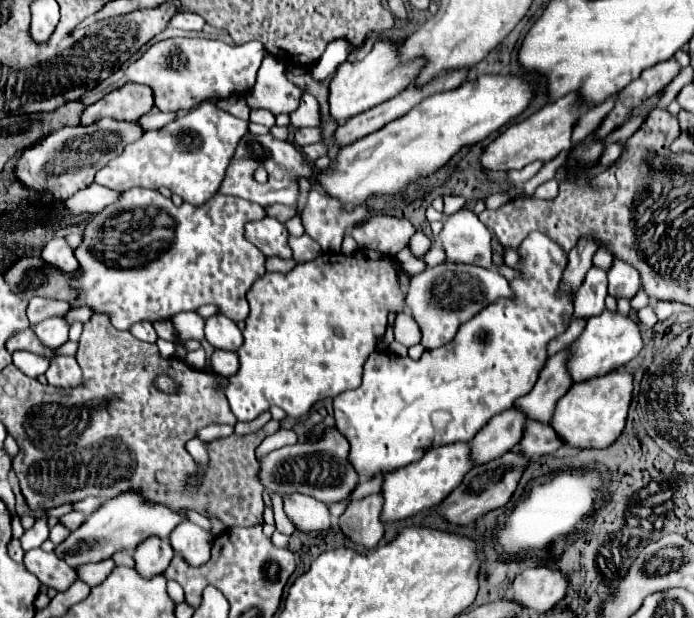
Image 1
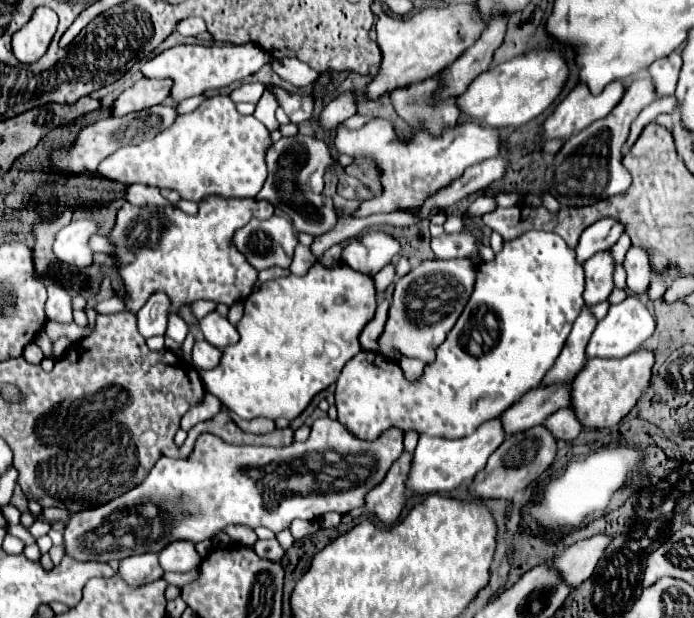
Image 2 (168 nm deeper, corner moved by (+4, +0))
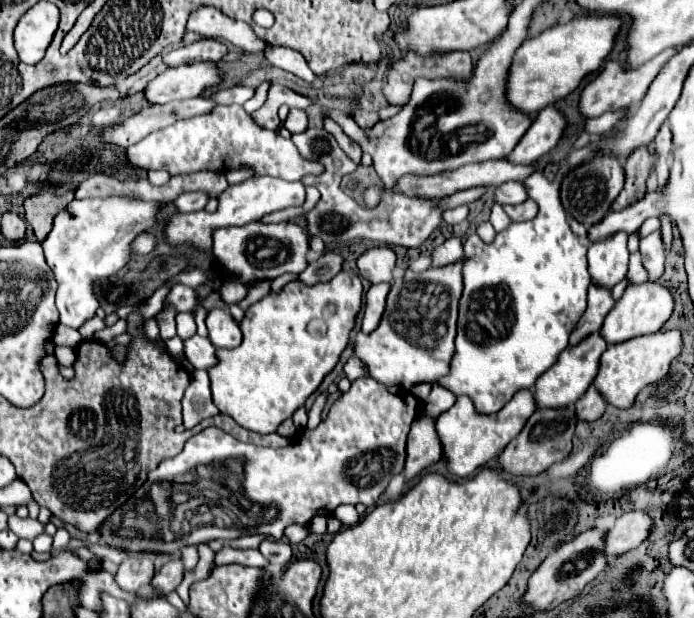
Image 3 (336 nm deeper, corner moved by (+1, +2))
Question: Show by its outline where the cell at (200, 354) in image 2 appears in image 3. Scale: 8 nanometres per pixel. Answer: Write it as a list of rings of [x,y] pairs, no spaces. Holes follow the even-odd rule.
[[[194,335],[184,341],[184,355],[186,359],[194,365],[194,369],[210,369],[216,365],[216,355],[214,355],[214,345],[210,343],[208,337]]]

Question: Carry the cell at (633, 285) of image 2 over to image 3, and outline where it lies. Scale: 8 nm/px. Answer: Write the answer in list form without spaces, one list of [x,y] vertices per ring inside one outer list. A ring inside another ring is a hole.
[[[654,231],[646,237],[642,237],[640,253],[642,253],[642,261],[644,261],[644,267],[650,275],[650,279],[656,281],[664,273],[664,261],[666,261],[666,247],[662,241],[662,233]]]

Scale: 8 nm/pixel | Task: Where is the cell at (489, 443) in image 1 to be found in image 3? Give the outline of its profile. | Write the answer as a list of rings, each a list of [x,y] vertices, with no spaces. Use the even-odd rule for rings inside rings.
[[[594,331],[592,335],[588,335],[586,339],[582,339],[582,343],[574,345],[574,347],[566,347],[556,365],[552,365],[552,369],[548,369],[544,375],[538,377],[536,381],[536,403],[538,407],[566,407],[566,405],[574,405],[584,391],[588,389],[588,385],[594,381],[596,373],[598,373],[598,363],[602,353],[608,349],[608,343],[604,341],[604,337],[600,337],[600,331]]]

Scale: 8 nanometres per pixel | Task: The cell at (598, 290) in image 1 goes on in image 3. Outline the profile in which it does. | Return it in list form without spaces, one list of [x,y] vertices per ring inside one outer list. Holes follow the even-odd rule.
[[[620,231],[588,247],[588,269],[596,285],[612,289],[628,271],[628,233]]]

